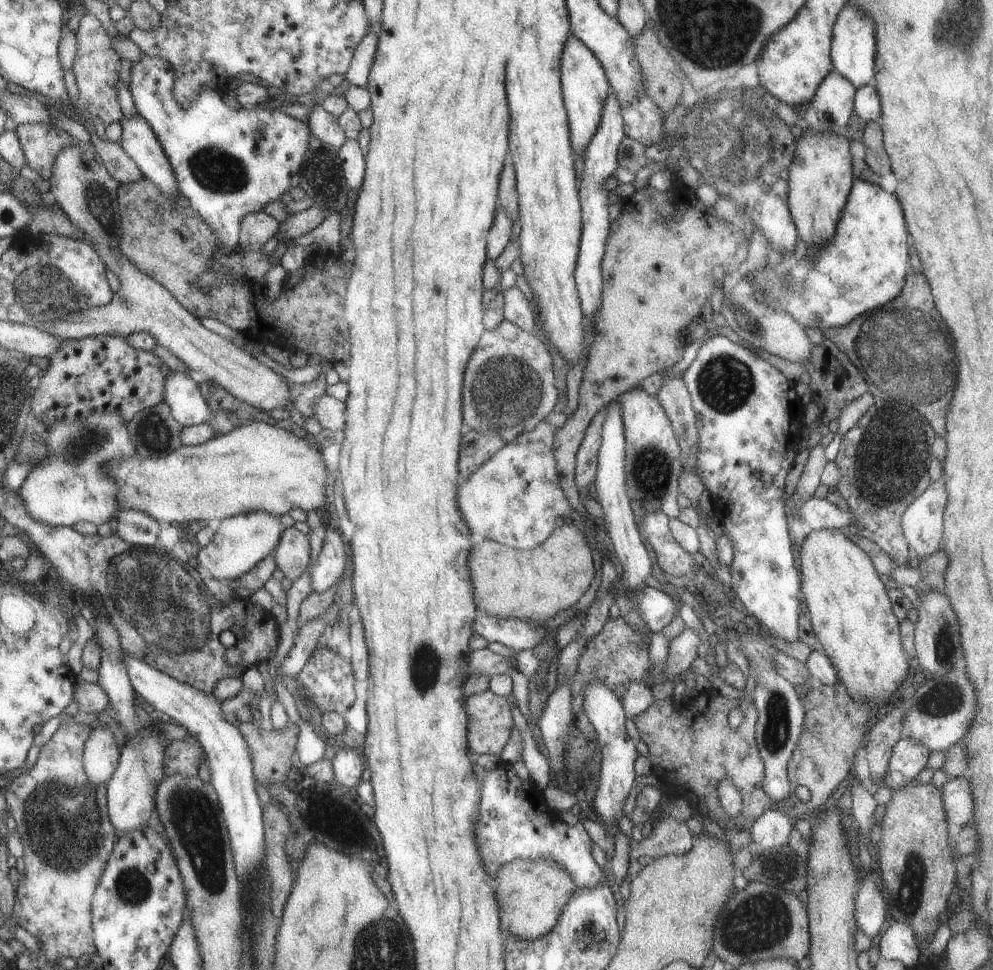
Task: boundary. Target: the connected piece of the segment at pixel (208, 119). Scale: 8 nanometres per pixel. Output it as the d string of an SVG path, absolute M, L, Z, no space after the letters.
M147 55L132 66L129 86L140 115L153 126L171 164L175 166L181 190L195 208L195 213L214 233L219 248L223 250L222 254L233 255L239 249L241 218L247 212L261 211L263 204L277 201L287 188L298 186L305 153L310 147L311 130L303 120L295 120L295 116L287 116L287 112L278 109L253 108L247 112L229 110L227 96L220 96L211 88L199 88L195 102L189 108L183 108L173 92L175 80L177 76L171 62Z

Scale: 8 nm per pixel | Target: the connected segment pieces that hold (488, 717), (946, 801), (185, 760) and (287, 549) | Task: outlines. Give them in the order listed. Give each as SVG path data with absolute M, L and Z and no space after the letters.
M487 689L471 694L466 704L467 744L470 745L471 756L477 758L491 754L499 757L514 727L507 698Z
M967 774L950 778L941 788L942 805L947 815L947 822L963 826L973 816L973 798L969 794L970 784Z
M188 731L187 738L173 740L167 746L165 778L175 776L175 774L197 777L198 769L203 764L201 762L203 757L205 754L202 745Z
M294 527L287 528L274 549L273 559L283 577L290 581L300 577L309 562L307 535L301 534Z

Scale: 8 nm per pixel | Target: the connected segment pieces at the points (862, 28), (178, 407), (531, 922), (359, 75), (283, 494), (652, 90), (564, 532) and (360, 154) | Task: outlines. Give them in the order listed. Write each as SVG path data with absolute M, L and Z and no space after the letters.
M846 3L839 11L838 20L834 24L834 36L831 39L831 62L835 70L849 80L855 88L872 84L875 51L874 24L871 24L871 18L863 14L861 9Z
M171 372L167 378L166 402L171 406L173 417L184 428L197 426L211 420L208 405L195 380L187 372Z
M514 859L492 877L499 908L507 913L508 936L531 941L547 935L561 918L561 910L573 898L574 881L561 865L551 860Z
M368 32L354 48L347 72L344 74L349 85L366 88L377 43L378 33Z
M261 421L242 423L240 427L236 427L233 431L225 435L217 435L199 445L183 445L172 454L169 454L169 456L165 456L165 458L155 460L153 458L144 458L139 453L136 453L133 454L133 456L125 456L125 459L119 458L111 460L107 468L111 478L113 478L119 486L119 511L141 510L141 512L151 514L157 522L164 525L183 525L188 522L207 522L209 520L219 520L221 522L229 517L247 514L248 512L265 512L271 515L283 515L293 509L300 509L305 513L309 510L317 511L323 506L323 502L325 502L325 488L327 488L327 480L325 480L325 478L327 478L327 472L325 472L321 454L319 454L313 446L309 446L309 443L305 444L305 440L297 438L297 436L293 436L293 434L289 434L289 432L276 428L275 426L269 426L269 424L265 424L265 422Z
M648 24L639 34L636 34L633 41L634 52L641 66L642 80L645 84L647 96L650 96L651 100L663 112L672 111L687 89L689 80L682 74L682 69L679 68L674 57L667 52L666 48L663 48L661 41L658 39L658 33L651 24Z
M567 522L555 528L538 547L527 551L509 548L493 540L478 539L469 555L468 565L474 604L478 606L480 613L501 619L543 622L555 616L559 610L573 606L593 580L593 560L585 535L577 530L575 524Z
M345 139L338 148L343 180L348 188L360 188L364 175L364 153L357 139Z

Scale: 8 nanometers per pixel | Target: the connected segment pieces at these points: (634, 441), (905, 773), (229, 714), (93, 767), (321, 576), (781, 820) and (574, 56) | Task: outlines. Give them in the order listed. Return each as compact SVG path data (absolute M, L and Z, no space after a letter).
M635 387L619 395L623 412L625 440L624 476L627 496L631 501L639 501L644 514L661 512L670 519L677 519L677 476L681 472L681 462L677 435L659 404L658 398Z
M901 736L893 745L882 784L892 792L902 789L925 768L931 750L911 737Z
M241 688L235 696L227 698L219 704L221 716L237 727L241 722L254 722L254 717L251 716L251 710L258 710L257 703L259 698L264 694L251 694L247 688Z
M97 726L87 740L84 766L95 786L108 786L120 764L119 744L109 726Z
M333 528L325 529L319 554L309 568L311 592L321 594L331 588L345 568L345 544Z
M767 809L750 828L751 841L758 851L779 848L788 844L788 835L793 823L786 811Z
M569 34L561 56L561 85L562 101L566 109L566 119L570 124L571 144L574 145L576 154L589 146L591 138L598 130L601 122L602 108L605 106L608 80L605 80L603 67L594 55L578 37Z

